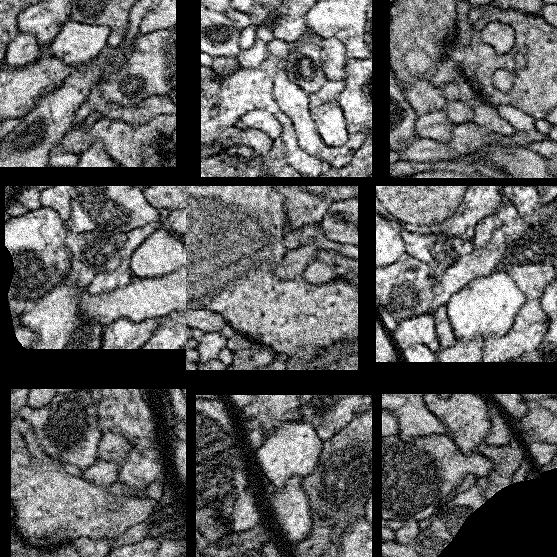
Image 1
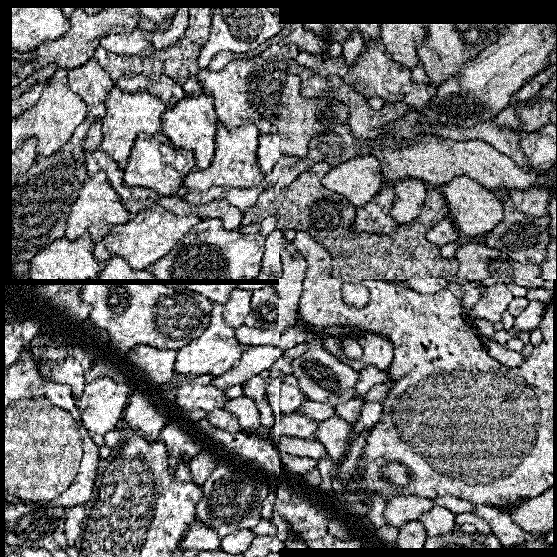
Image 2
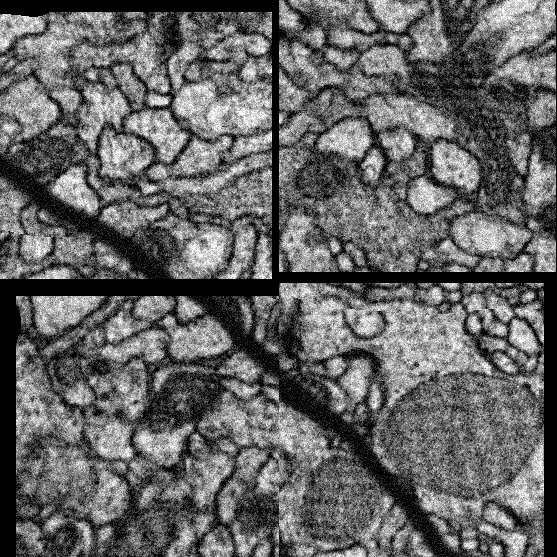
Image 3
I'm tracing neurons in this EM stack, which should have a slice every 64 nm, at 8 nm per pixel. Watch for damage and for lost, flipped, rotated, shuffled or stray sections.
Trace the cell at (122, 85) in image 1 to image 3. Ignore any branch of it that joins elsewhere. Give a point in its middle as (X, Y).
(222, 106)

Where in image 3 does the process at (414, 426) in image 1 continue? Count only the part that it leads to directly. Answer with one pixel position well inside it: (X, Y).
(200, 158)

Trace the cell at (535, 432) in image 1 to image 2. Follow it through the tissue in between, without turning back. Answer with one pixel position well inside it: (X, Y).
(90, 81)

